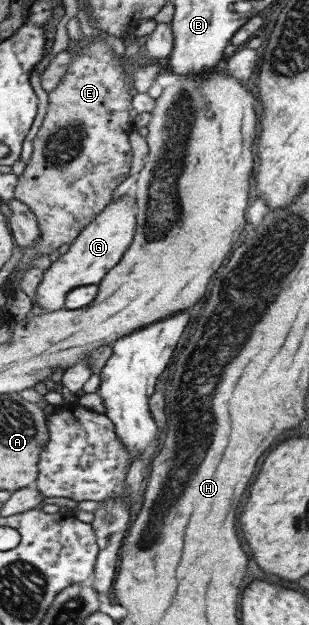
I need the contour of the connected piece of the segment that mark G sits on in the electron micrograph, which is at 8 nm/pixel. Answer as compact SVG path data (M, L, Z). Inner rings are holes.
M123 193L114 201L109 201L91 220L65 254L42 272L42 279L35 290L35 304L45 312L65 309L65 298L69 290L81 286L96 285L122 258L131 245L135 232L135 198L132 193Z

